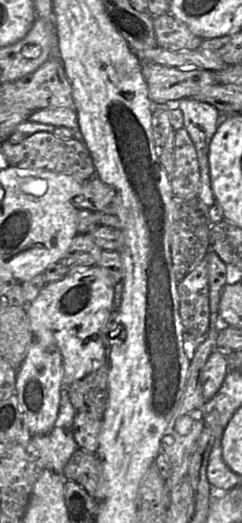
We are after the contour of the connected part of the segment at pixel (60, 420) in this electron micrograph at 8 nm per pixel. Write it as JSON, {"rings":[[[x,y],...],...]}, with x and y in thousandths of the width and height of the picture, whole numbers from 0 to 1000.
{"rings":[[[260,740],[248,784],[215,824],[186,832],[136,832],[124,841],[165,868],[182,897],[256,906],[298,870],[326,860],[302,826],[314,792],[281,750]]]}

